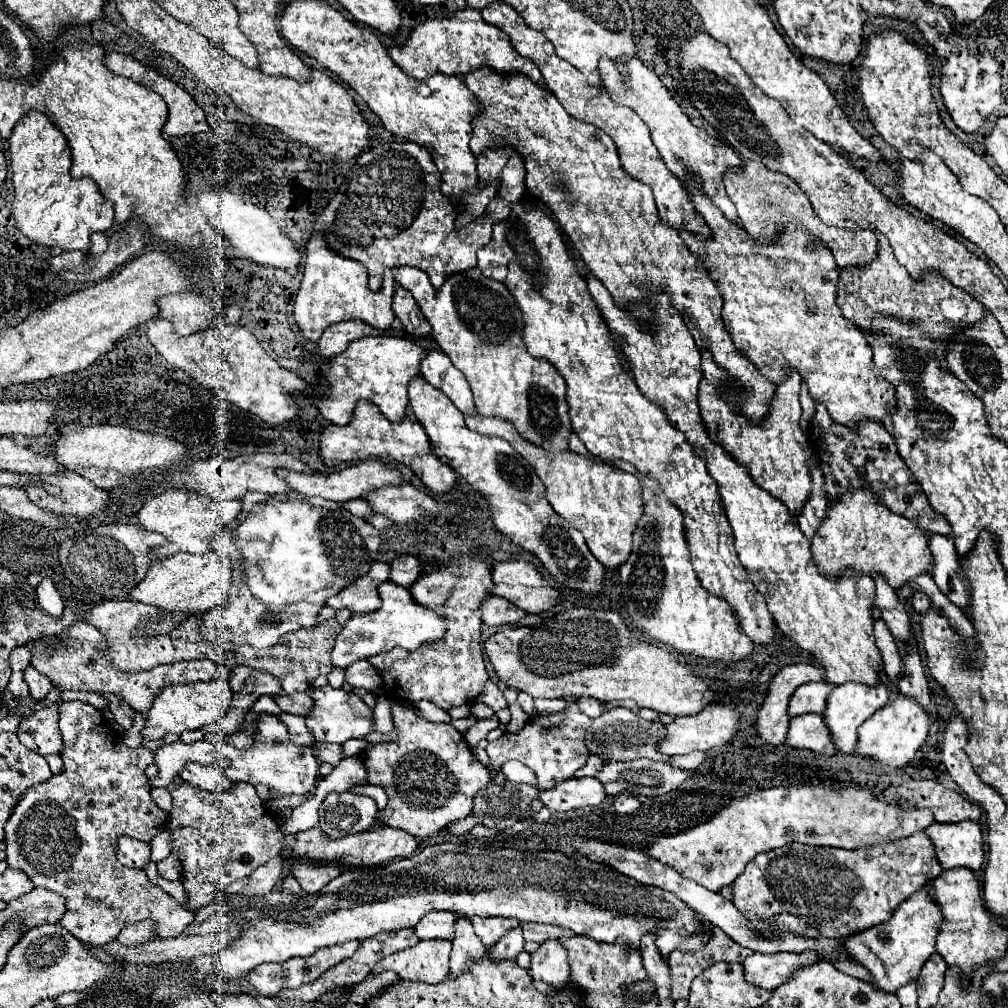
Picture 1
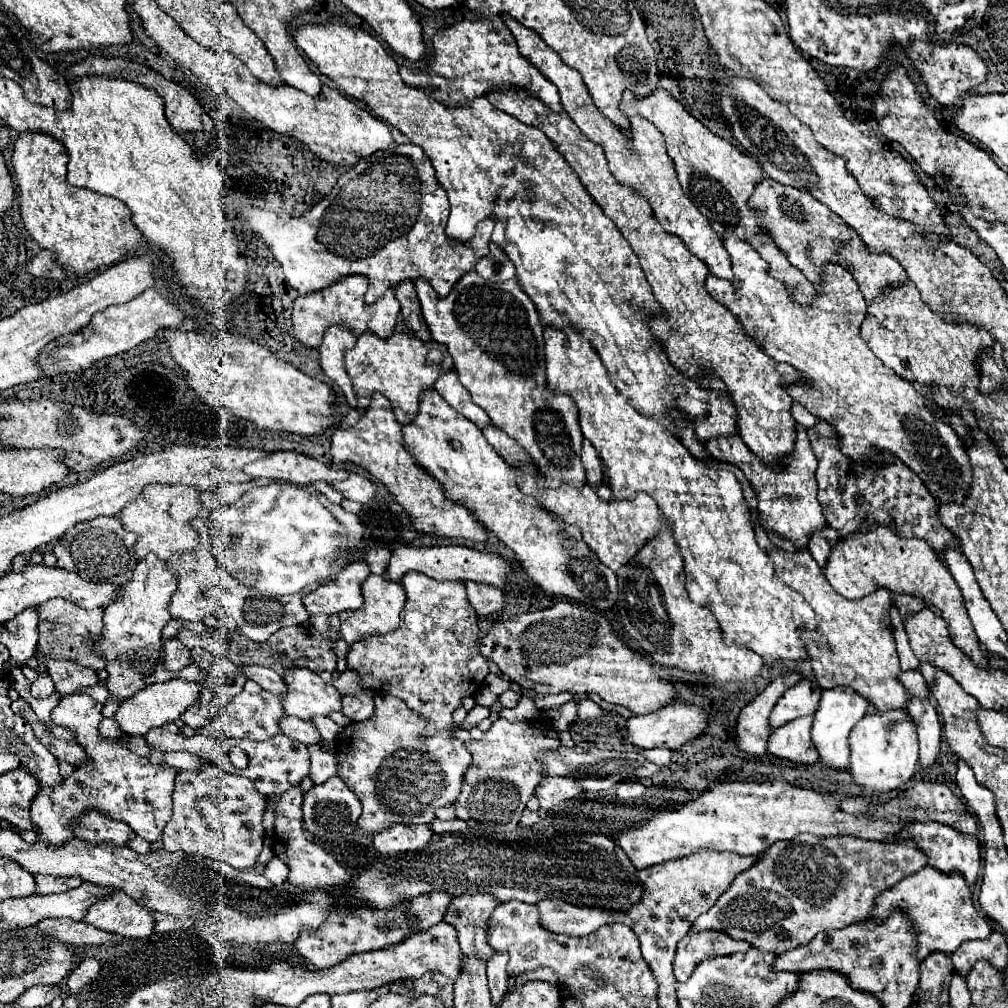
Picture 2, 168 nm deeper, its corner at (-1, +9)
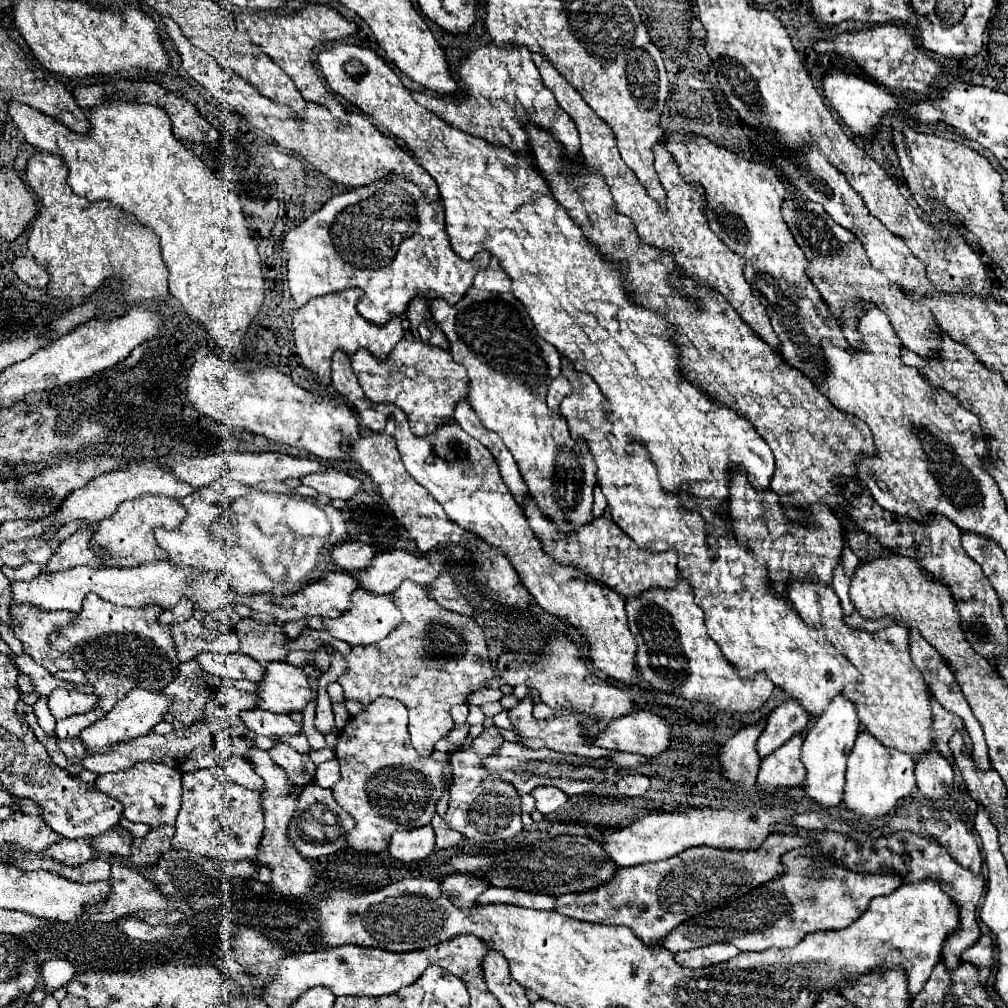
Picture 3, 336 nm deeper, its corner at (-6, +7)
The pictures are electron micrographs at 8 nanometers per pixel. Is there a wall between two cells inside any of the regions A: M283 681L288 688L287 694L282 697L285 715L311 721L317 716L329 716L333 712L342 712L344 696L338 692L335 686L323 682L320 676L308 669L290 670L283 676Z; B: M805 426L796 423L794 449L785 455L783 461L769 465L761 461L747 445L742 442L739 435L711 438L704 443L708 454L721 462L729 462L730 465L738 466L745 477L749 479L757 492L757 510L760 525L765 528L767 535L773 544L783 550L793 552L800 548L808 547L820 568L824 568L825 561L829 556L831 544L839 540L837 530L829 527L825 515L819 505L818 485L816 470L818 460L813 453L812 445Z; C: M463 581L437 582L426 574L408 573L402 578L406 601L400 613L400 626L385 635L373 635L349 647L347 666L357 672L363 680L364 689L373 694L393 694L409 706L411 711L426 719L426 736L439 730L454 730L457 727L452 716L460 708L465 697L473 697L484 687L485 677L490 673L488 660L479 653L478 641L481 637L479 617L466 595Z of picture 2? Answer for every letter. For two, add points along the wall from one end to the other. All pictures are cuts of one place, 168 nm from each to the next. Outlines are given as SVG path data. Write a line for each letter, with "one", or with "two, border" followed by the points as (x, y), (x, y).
A: one
B: two, border (827, 525), (809, 537), (807, 541), (808, 546)
C: one

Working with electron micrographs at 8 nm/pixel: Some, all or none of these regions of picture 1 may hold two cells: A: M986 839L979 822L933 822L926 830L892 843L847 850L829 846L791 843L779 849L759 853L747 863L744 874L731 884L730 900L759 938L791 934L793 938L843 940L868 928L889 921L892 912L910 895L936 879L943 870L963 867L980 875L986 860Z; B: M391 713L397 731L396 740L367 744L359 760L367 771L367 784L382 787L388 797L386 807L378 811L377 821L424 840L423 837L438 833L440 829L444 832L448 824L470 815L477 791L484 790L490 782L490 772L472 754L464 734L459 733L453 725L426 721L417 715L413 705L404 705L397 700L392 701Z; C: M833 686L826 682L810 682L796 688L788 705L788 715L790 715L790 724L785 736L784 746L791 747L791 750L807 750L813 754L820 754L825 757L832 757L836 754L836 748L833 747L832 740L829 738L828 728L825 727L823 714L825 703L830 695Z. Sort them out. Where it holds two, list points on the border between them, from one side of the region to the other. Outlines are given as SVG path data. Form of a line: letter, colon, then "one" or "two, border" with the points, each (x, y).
A: two, border (924, 830), (923, 832), (931, 841), (935, 858), (942, 870)
B: one
C: two, border (822, 716), (816, 713), (805, 713), (791, 718)

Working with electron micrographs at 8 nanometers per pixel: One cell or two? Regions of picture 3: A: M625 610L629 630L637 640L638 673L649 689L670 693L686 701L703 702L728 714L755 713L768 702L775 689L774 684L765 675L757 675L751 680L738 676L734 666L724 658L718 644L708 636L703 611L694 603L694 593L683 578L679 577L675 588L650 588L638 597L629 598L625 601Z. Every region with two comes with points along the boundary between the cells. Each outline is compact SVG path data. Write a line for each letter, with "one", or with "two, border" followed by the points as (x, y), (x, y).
A: one

